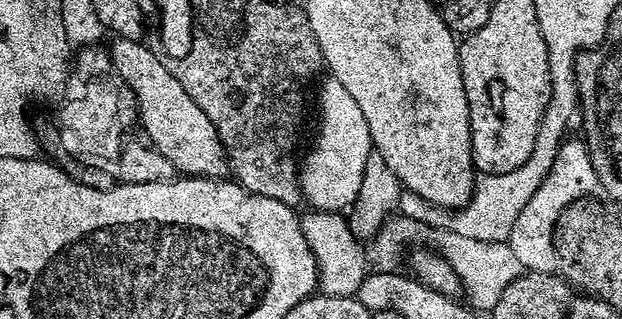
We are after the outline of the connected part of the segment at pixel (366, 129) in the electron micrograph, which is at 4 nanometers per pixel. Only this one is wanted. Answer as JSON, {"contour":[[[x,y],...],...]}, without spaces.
{"contour":[[[328,78],[320,88],[320,133],[316,136],[316,145],[298,168],[301,197],[322,212],[339,213],[347,209],[354,204],[362,186],[366,160],[372,150],[370,126],[362,114],[362,106],[350,98],[342,82]]]}

